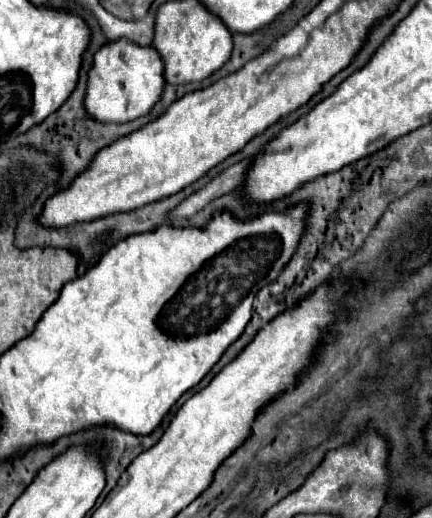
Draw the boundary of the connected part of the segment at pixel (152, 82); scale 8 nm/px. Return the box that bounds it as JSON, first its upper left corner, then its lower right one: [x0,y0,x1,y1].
[85,39,163,121]

